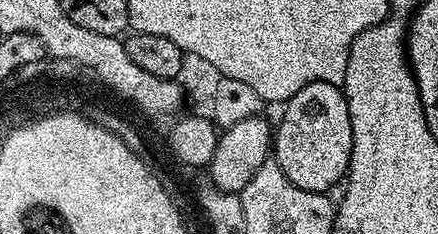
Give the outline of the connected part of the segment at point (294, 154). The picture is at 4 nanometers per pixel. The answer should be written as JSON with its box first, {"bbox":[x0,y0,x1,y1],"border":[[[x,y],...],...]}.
{"bbox":[273,81,351,193],"border":[[[314,81],[282,106],[283,118],[273,129],[273,161],[297,187],[327,193],[344,180],[351,163],[351,120],[342,88]]]}

